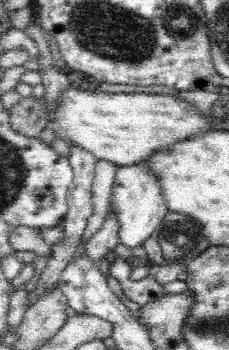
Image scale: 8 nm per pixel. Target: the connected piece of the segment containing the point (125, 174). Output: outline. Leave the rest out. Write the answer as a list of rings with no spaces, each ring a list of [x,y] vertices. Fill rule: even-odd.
[[[148,164],[118,167],[111,192],[111,204],[120,225],[119,242],[131,250],[148,240],[170,212],[161,194],[161,185],[158,184],[157,177],[149,172]]]

